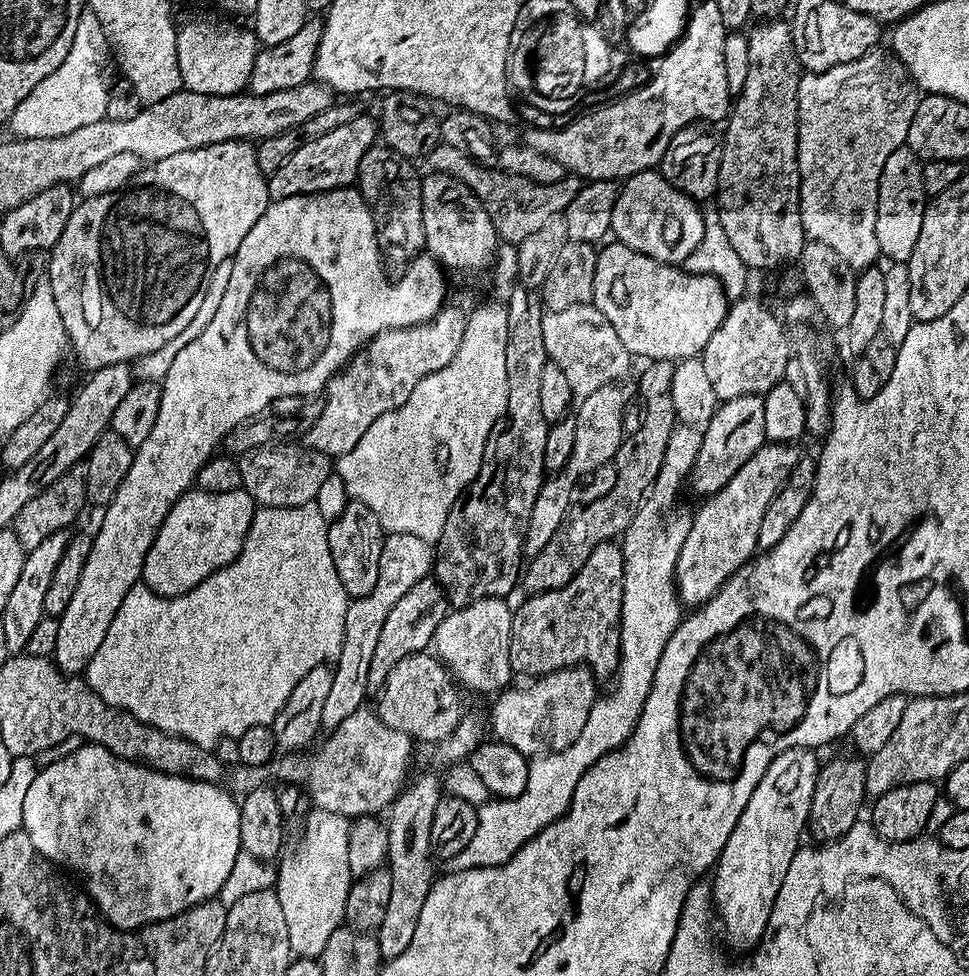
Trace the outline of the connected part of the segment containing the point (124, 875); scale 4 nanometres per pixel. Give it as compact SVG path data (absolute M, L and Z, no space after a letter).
M89 743L80 747L84 748L70 753L65 760L54 761L49 768L42 769L33 780L27 781L24 790L23 831L28 833L30 842L34 842L36 849L53 864L81 872L88 879L86 891L92 903L96 905L99 915L121 930L135 930L157 920L171 920L173 916L177 916L191 905L219 897L222 882L226 882L230 869L233 868L240 853L240 806L237 797L223 787L207 784L205 780L186 780L182 776L167 776L165 772L158 772L139 762L118 759L110 750L98 744Z

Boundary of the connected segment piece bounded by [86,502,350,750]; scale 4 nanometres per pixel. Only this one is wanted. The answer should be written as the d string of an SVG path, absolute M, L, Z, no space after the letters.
M313 502L297 508L260 508L250 522L250 530L246 534L244 545L236 560L222 570L210 574L210 578L206 578L186 594L165 598L143 586L131 588L126 598L122 598L122 606L118 606L106 630L106 638L102 638L102 646L98 646L94 658L87 666L88 687L93 688L106 703L113 704L116 708L123 708L130 715L138 717L143 724L151 724L162 732L181 736L191 744L209 750L215 748L216 743L223 736L238 737L246 730L250 730L250 726L271 725L278 710L286 702L286 698L290 698L290 690L294 690L294 686L298 686L298 682L306 678L310 670L314 670L320 664L335 661L342 646L342 630L346 622L346 610L350 598L342 590L342 582L338 582L338 574L334 570L334 558L330 558L328 545L329 521L326 516L324 520L318 505L319 503Z

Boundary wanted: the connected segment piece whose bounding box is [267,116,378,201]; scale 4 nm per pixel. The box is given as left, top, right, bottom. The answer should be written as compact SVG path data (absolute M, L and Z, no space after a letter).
M356 116L337 128L321 131L319 136L305 139L296 153L273 176L267 177L268 194L273 201L291 196L306 196L313 192L329 192L332 188L351 185L356 178L362 154L378 140L378 124L368 116Z

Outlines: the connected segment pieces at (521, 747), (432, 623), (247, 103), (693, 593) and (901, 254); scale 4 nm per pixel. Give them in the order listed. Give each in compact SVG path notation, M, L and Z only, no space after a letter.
M580 670L549 672L532 682L529 688L509 687L501 691L495 697L496 705L492 708L495 739L501 744L517 748L525 758L547 758L566 751L588 721L590 700L589 697L584 697L583 674L585 675Z
M431 575L422 577L398 602L394 602L394 610L386 614L386 622L382 622L382 630L378 630L378 642L374 645L374 658L370 658L370 670L368 671L368 687L379 690L386 682L386 674L394 670L394 662L402 662L415 652L425 651L433 643L436 634L438 615L436 607L442 604L440 585Z
M313 81L266 95L241 92L212 96L179 90L169 97L141 107L134 118L125 122L105 118L89 126L78 127L76 140L84 144L84 152L96 160L96 166L122 153L133 153L141 160L155 162L185 150L200 149L218 142L258 142L274 134L299 129L306 121L320 117L332 99L333 93L325 85Z
M765 442L761 447L757 450L757 452L750 457L748 461L744 465L741 466L739 470L734 474L732 478L720 490L711 496L707 497L703 501L701 508L697 510L696 517L691 517L690 523L688 525L688 533L686 534L686 538L682 542L682 546L680 547L680 553L678 554L678 558L676 559L676 576L674 579L674 588L678 593L678 600L681 605L684 604L692 604L688 606L699 606L704 604L705 601L709 599L724 584L724 581L728 579L729 576L732 576L733 573L740 568L741 564L748 563L749 560L753 559L754 553L757 551L756 543L758 542L758 526L762 524L762 514L766 512L766 506L770 504L772 498L776 491L780 489L781 484L784 483L784 479L789 476L792 472L793 466L796 465L799 460L802 459L802 452L799 452L796 449L796 446L793 446L788 442Z
M895 148L886 158L880 175L880 189L878 190L878 206L876 207L876 221L874 234L878 238L880 256L892 262L907 262L914 250L914 242L918 242L918 230L922 230L922 218L926 207L926 195L923 190L922 160L911 148Z

